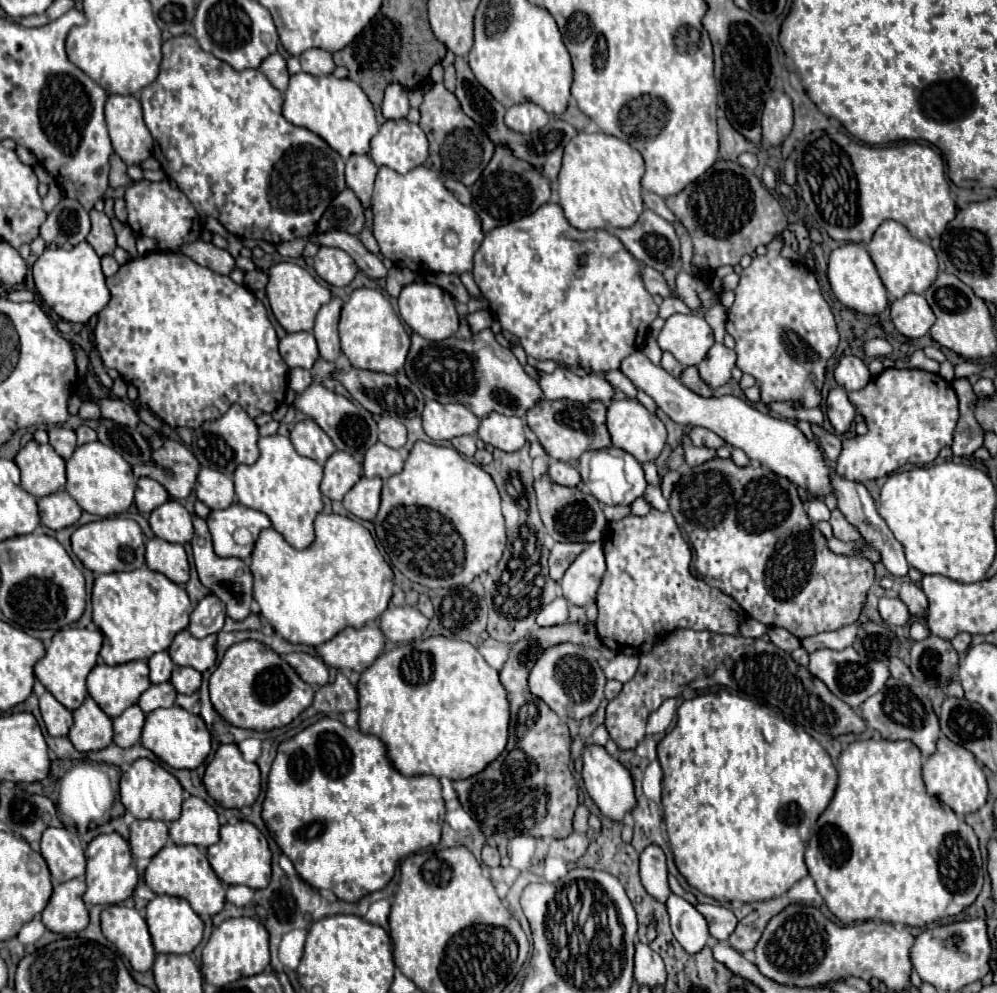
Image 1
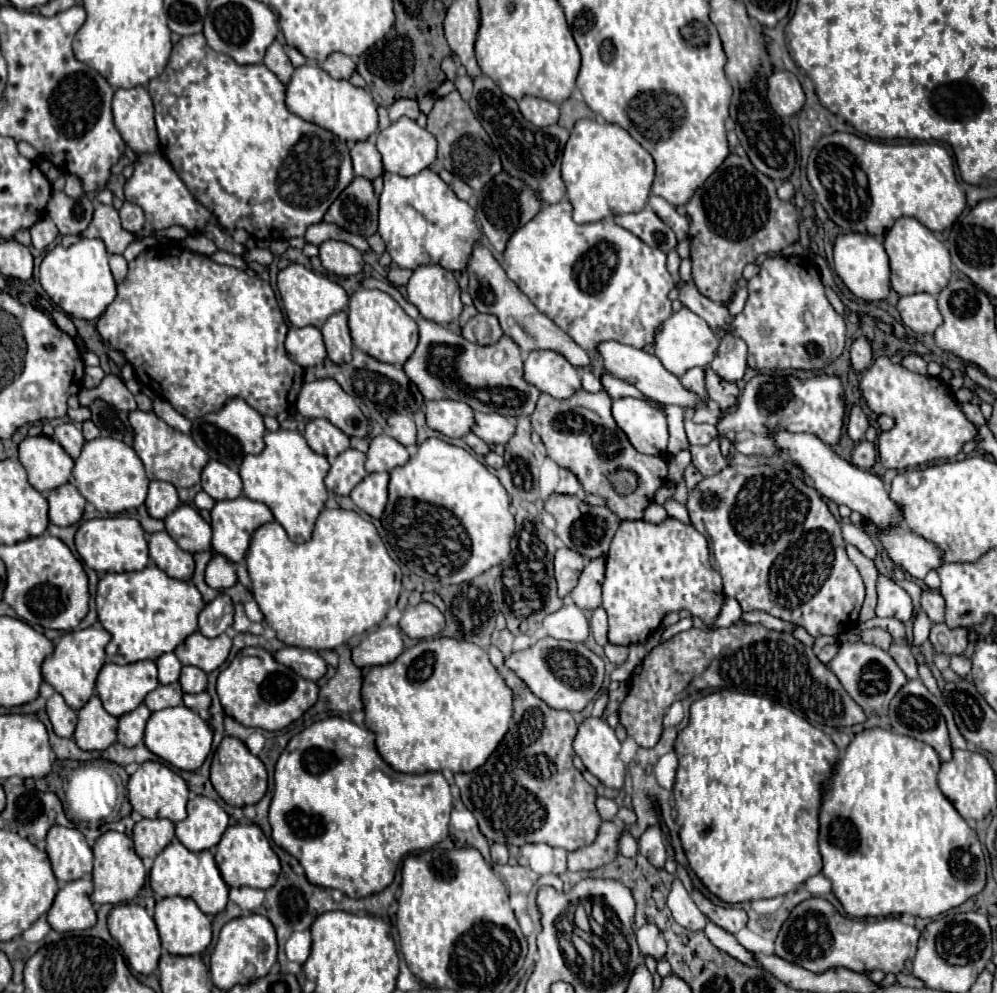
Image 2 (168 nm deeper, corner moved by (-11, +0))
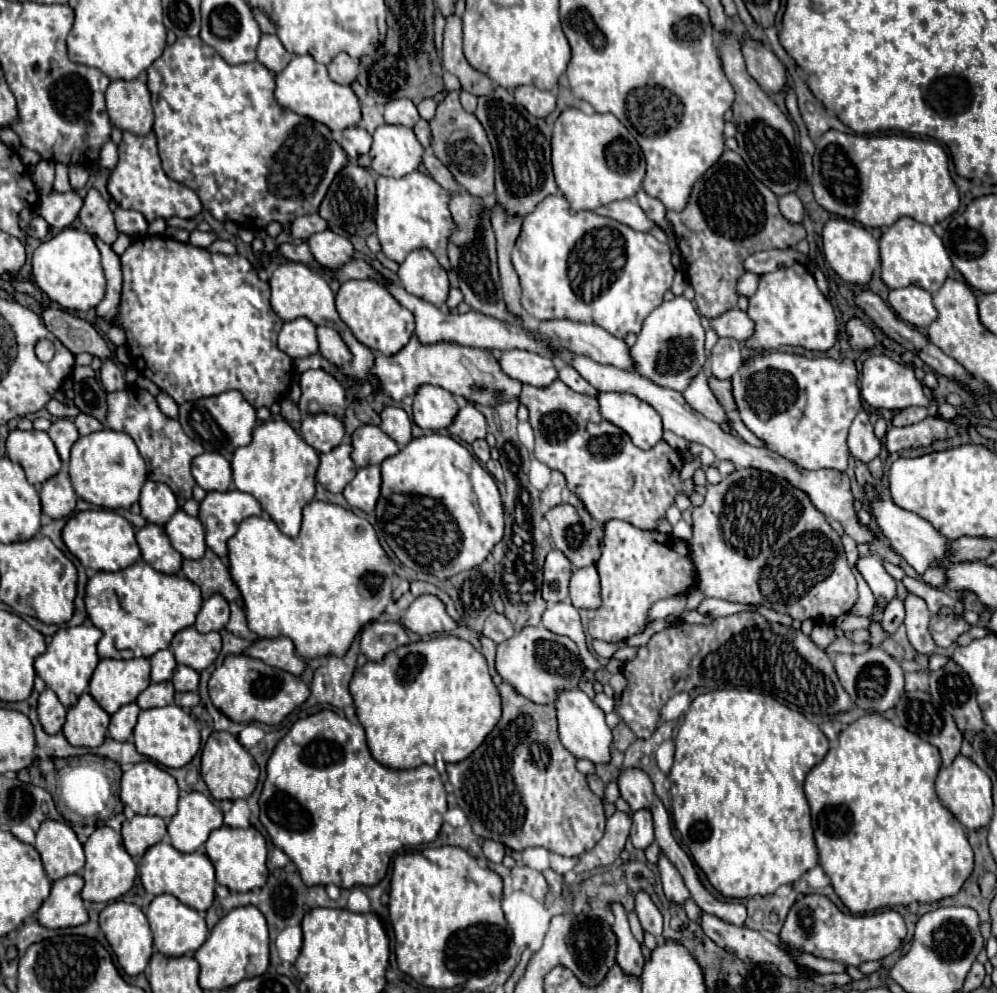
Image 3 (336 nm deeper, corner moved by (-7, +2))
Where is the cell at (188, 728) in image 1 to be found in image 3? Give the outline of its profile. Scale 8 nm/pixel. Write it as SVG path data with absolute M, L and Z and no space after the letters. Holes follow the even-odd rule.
M176 704L150 708L150 710L142 710L138 716L138 722L134 726L134 744L142 756L166 768L182 768L194 758L194 754L200 748L200 730L198 724L190 718L190 714Z

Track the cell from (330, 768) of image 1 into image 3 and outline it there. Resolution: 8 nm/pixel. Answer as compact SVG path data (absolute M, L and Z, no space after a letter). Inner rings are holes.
M320 710L318 714L298 720L276 744L266 766L266 780L258 806L260 822L274 846L296 864L306 886L332 882L340 888L354 888L378 884L400 848L436 840L446 814L446 790L434 766L422 764L412 770L382 766L372 758L360 726L350 724L332 710Z

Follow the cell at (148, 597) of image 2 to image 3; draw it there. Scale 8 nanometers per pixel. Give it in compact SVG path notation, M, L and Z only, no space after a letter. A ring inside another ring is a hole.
M140 560L118 572L96 572L86 584L84 602L86 602L86 612L92 620L92 624L104 632L104 640L106 640L106 634L110 634L116 650L128 648L134 652L134 656L150 658L158 650L168 648L170 640L174 638L174 634L178 630L194 624L196 614L202 606L202 596L200 596L198 586L194 586L194 582L190 582L188 578L184 578L180 574L156 572L150 564Z

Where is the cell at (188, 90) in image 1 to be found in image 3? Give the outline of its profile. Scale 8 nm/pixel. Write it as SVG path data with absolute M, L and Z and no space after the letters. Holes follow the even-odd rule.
M198 36L196 38L178 38L172 46L166 46L164 54L148 68L148 90L152 94L152 106L154 106L154 114L156 114L154 132L158 136L158 150L160 150L162 168L164 168L166 176L174 182L180 182L180 184L192 188L198 194L198 198L202 200L202 206L220 222L232 220L236 224L242 224L244 228L260 230L260 228L266 228L274 220L280 224L288 224L298 216L314 214L314 212L318 212L318 206L320 206L330 182L334 180L338 170L342 170L342 166L346 166L346 162L348 162L346 152L332 138L332 132L328 130L328 126L318 124L310 118L298 116L296 112L278 106L278 102L274 100L274 74L266 66L262 66L258 60L232 66L232 64L224 62L222 56L214 48L204 44Z

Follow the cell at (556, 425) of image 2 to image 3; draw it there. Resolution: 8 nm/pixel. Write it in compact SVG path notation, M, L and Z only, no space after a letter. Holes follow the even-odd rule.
M554 380L550 386L544 388L524 384L520 402L526 404L526 408L530 410L530 426L536 438L536 446L532 452L534 458L546 464L550 470L558 470L564 474L566 488L580 498L580 502L594 520L608 522L608 520L634 518L636 522L636 498L642 496L642 500L646 498L646 530L658 530L658 522L666 518L666 510L674 504L676 494L690 496L694 492L692 480L680 480L684 458L676 448L672 448L666 440L660 440L650 450L634 446L624 430L620 430L618 426L610 424L600 416L596 398L574 392L562 380Z

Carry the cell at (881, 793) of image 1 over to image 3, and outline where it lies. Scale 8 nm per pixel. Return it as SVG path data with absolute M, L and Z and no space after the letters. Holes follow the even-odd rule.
M866 714L838 734L838 748L816 764L804 780L804 792L812 808L814 838L820 866L830 876L840 900L854 914L886 906L908 906L912 902L938 902L958 894L968 880L974 854L962 824L946 810L936 792L934 780L942 766L936 746L930 746L904 726L896 726L880 714Z

